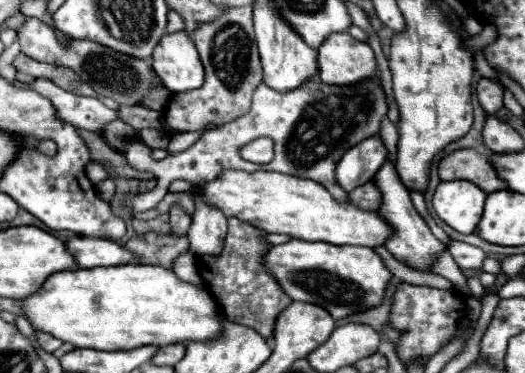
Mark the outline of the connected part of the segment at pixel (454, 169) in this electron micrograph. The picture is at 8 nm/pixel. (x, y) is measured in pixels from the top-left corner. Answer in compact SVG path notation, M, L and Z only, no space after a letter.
M459 149L445 157L439 163L439 175L443 181L453 179L467 179L475 183L485 193L493 193L499 189L507 189L507 181L503 181L495 167L491 165L489 157L479 153L477 149Z

